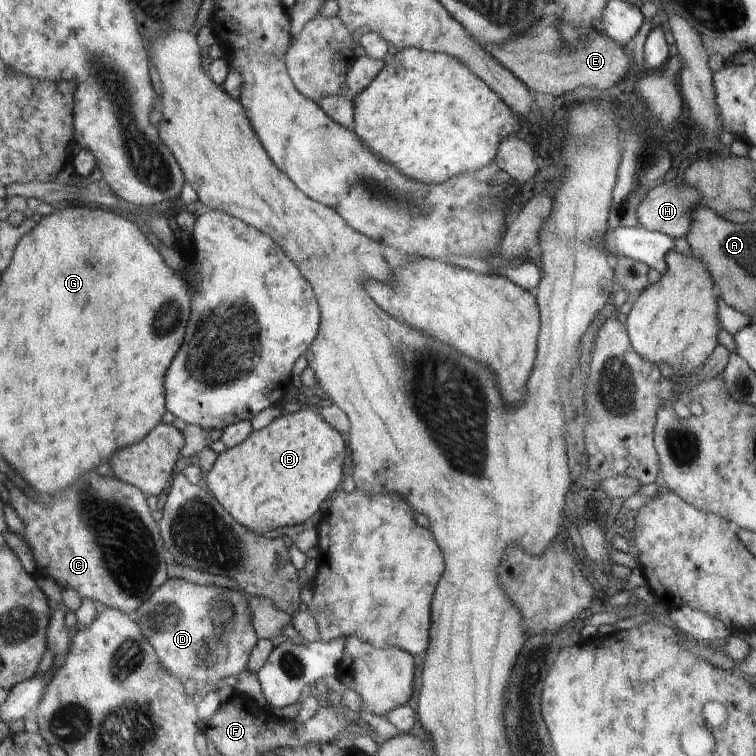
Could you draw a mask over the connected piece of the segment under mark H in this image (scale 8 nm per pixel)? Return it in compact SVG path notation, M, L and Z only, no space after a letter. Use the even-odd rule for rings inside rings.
M660 182L655 187L652 187L640 202L640 206L637 208L638 226L648 230L648 232L661 232L670 236L672 240L686 237L690 224L692 224L692 208L696 204L700 203L700 194L694 190L694 188L686 188L684 184L671 187L672 184L667 182Z

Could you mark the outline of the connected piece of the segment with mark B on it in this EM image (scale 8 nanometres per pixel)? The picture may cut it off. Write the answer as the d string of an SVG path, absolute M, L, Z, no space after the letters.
M302 408L294 414L280 414L266 428L218 454L204 478L210 493L236 522L262 535L274 528L302 524L318 512L320 504L338 488L344 460L342 436L324 422L318 410Z

